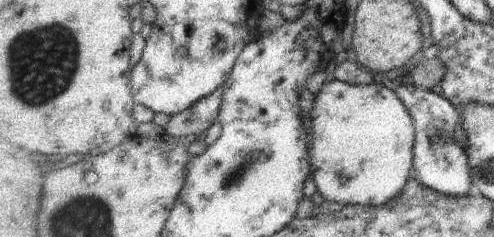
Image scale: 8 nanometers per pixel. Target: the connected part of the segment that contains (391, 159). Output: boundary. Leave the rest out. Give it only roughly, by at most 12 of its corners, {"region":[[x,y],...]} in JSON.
{"region":[[377,80],[324,83],[307,147],[323,199],[379,207],[413,170],[414,118]]}

